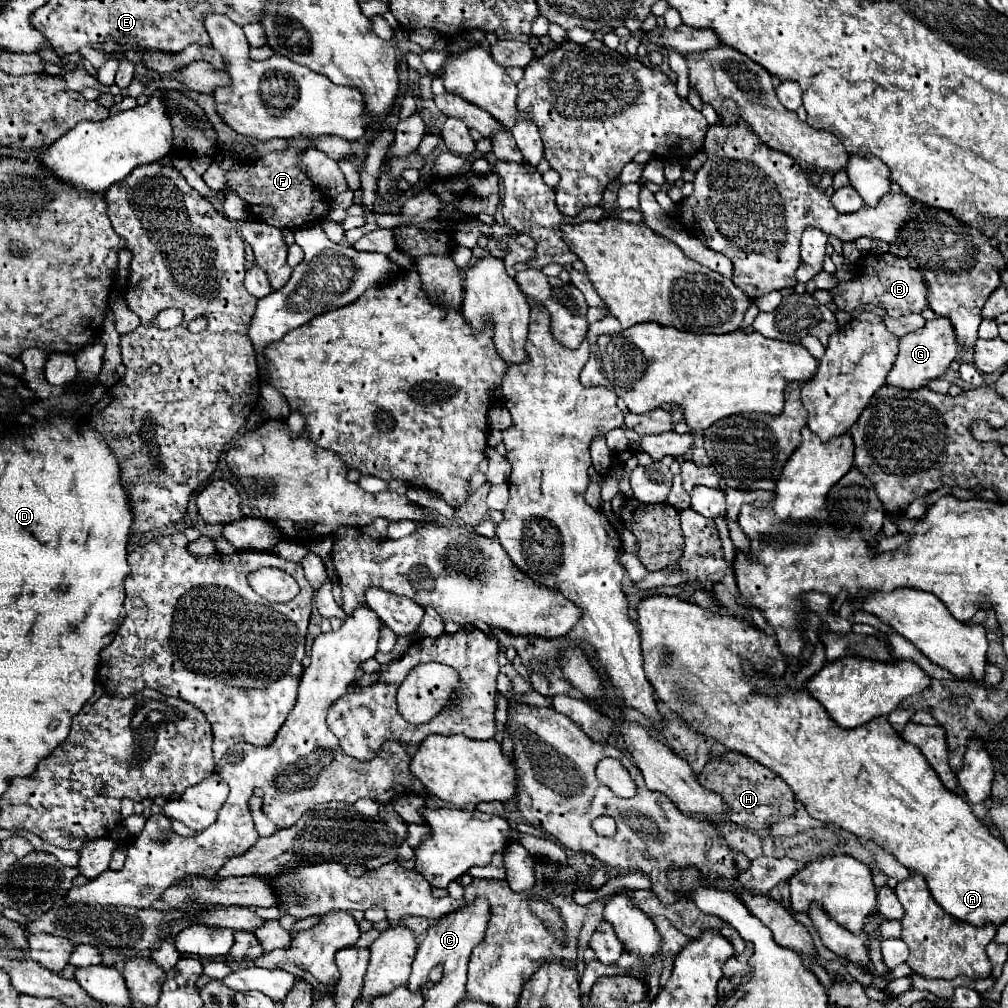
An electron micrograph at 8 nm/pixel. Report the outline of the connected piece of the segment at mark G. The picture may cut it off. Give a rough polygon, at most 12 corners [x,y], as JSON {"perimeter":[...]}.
{"perimeter":[[948,318],[902,336],[886,382],[906,390],[940,378],[958,354]]}

